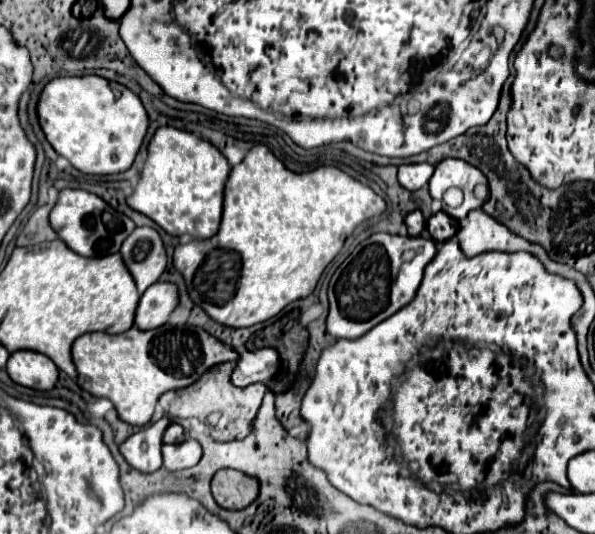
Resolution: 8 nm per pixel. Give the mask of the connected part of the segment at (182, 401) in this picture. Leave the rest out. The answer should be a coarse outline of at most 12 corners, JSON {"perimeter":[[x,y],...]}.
{"perimeter":[[234,362],[160,396],[170,418],[198,418],[218,440],[250,434],[266,386],[236,388]]}

